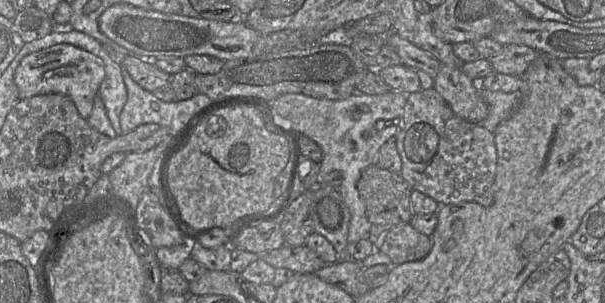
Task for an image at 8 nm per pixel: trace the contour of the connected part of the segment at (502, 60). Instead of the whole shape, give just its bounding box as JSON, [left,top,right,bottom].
[489,44,538,76]

